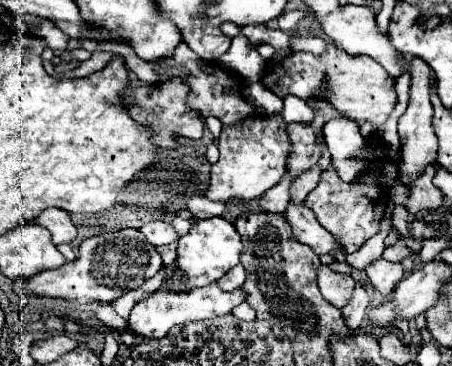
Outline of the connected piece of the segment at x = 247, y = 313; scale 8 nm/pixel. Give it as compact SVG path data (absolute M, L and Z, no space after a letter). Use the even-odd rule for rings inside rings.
M243 302L231 311L236 317L245 321L252 321L256 318L256 313L250 308L247 302Z

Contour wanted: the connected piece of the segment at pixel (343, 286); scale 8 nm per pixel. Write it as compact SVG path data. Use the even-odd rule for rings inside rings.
M320 266L318 270L318 286L322 296L336 308L344 308L346 302L352 298L356 282L352 276L346 274L336 274L328 266Z

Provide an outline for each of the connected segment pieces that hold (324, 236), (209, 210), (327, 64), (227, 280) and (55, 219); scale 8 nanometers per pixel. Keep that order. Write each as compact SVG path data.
M290 202L284 210L284 218L292 228L292 236L296 242L310 246L318 256L328 254L330 250L338 250L334 236L320 226L314 212L304 204Z
M192 196L192 198L188 198L188 202L186 202L184 208L186 208L194 218L204 220L204 218L212 218L212 216L224 214L224 212L230 208L230 204L228 204L228 202L224 202L224 204L220 204L220 202L210 202L208 198Z
M326 40L326 52L320 56L294 52L278 60L268 60L264 66L262 84L278 98L298 96L300 100L326 100L332 108L350 120L368 120L374 126L382 126L396 104L394 80L372 58L350 58L344 50L334 48L332 40Z
M238 264L238 266L234 266L228 274L224 274L224 276L218 280L218 286L220 286L220 290L224 290L224 292L232 292L232 290L236 290L236 288L242 286L244 278L246 278L246 272L244 272L242 266Z
M48 208L36 218L36 224L44 226L52 232L52 242L56 246L58 244L70 244L76 238L76 226L74 226L70 214L64 210Z

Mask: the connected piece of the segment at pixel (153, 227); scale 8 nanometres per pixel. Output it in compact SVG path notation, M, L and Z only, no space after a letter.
M148 222L148 224L144 224L144 228L140 230L144 236L146 236L146 240L152 244L152 246L164 246L164 244L172 244L172 242L176 242L178 240L178 234L176 234L176 230L170 226L170 224L166 224L166 222Z

